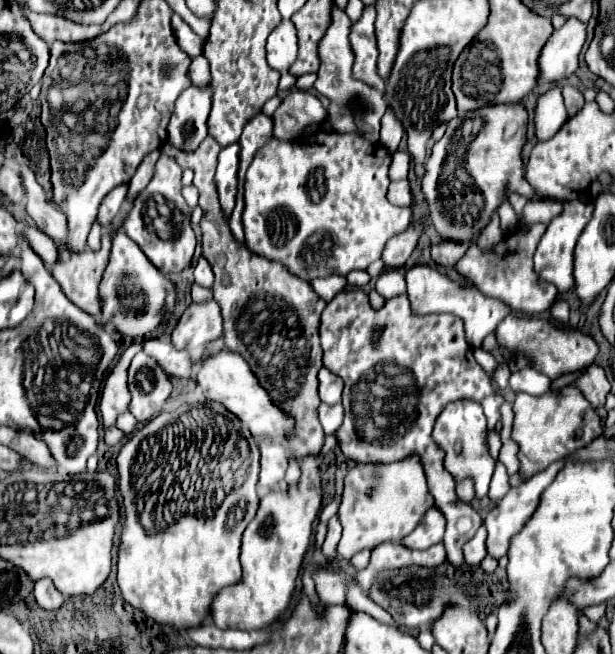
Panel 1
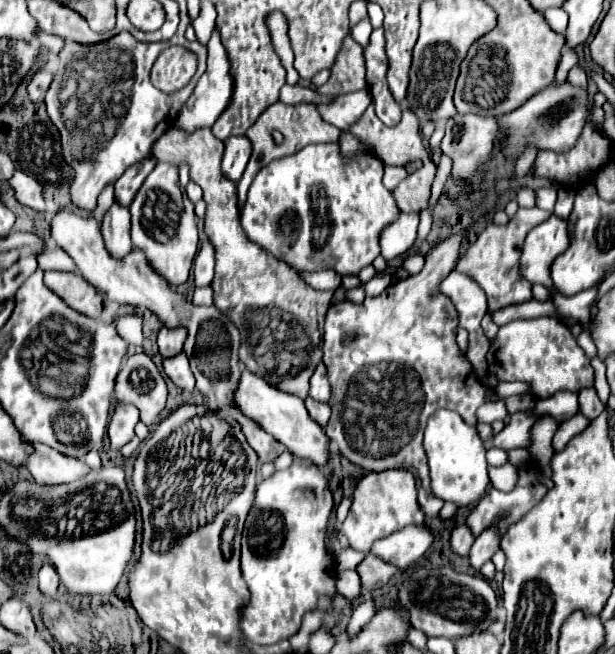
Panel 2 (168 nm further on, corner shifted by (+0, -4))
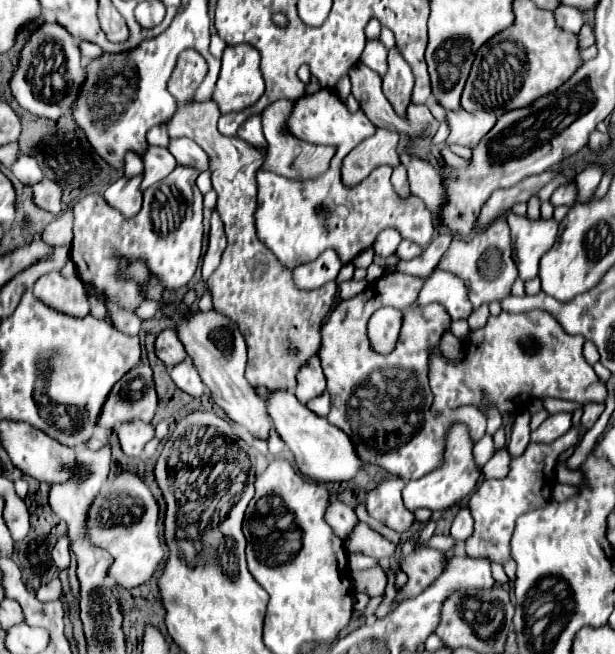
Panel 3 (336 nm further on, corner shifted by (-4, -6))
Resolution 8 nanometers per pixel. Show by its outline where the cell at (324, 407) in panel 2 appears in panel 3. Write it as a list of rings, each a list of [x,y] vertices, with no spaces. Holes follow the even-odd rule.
[[[322,393],[320,397],[314,397],[312,401],[308,401],[308,405],[306,405],[308,409],[312,409],[316,415],[320,415],[320,417],[326,417],[328,415],[328,411],[330,411],[330,395],[328,393]]]

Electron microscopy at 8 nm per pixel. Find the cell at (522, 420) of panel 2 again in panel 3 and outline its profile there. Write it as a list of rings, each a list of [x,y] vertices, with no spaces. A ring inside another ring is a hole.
[[[484,435],[480,441],[474,443],[474,461],[482,467],[492,455],[496,453],[496,447],[494,447],[494,441],[492,441],[492,435]]]

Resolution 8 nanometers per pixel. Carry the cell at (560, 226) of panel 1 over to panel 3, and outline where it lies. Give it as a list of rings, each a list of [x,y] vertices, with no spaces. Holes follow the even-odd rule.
[[[514,213],[506,215],[506,221],[516,237],[514,261],[522,281],[530,281],[538,275],[538,263],[554,247],[558,239],[558,223],[554,219],[530,221]]]

